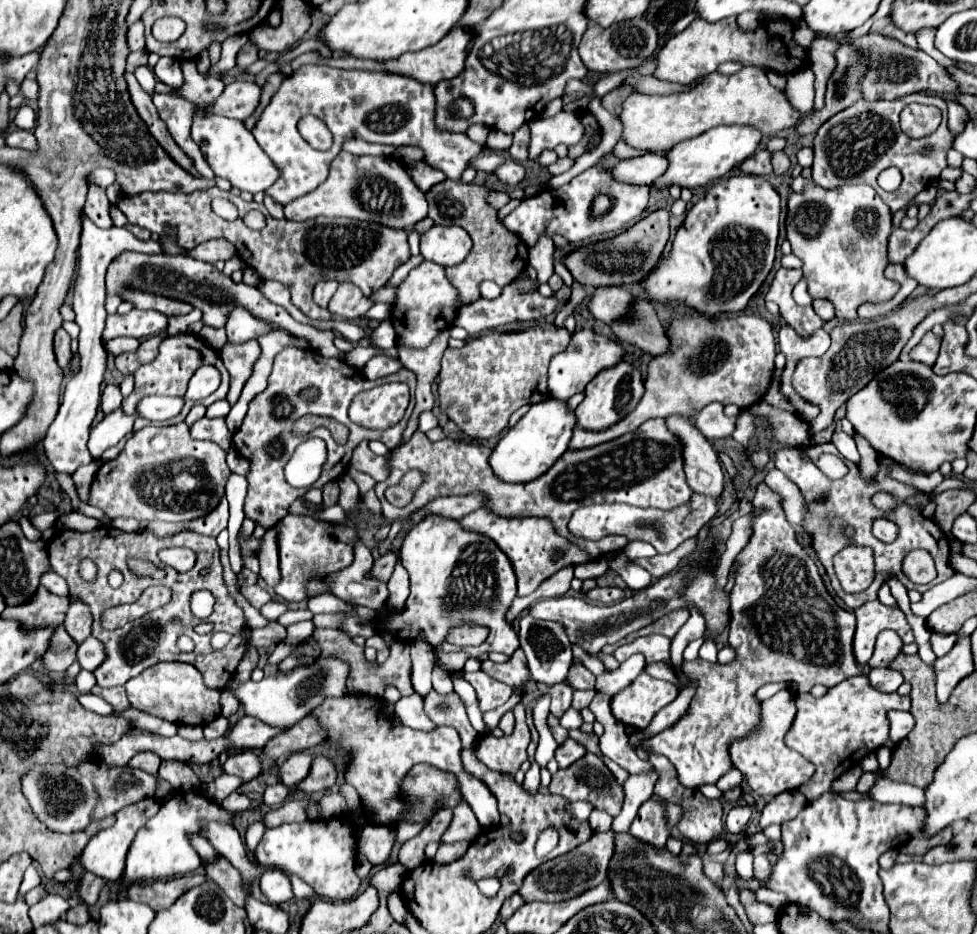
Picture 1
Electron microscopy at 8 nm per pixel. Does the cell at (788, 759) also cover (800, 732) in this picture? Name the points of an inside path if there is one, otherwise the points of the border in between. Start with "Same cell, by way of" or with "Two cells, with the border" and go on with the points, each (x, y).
Two cells, with the border (796, 705), (795, 721), (786, 735), (786, 743), (789, 745), (789, 748), (796, 750), (806, 760), (812, 762), (815, 768)

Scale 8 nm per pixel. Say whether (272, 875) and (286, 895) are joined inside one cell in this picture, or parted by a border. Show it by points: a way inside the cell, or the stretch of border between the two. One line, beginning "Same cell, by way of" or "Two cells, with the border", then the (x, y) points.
Same cell, by way of (275, 887)

